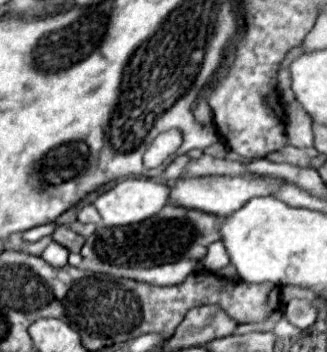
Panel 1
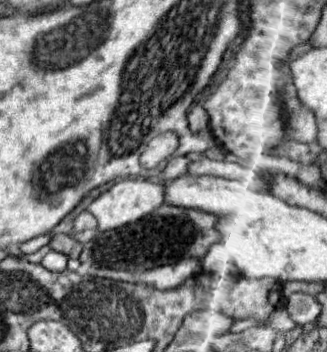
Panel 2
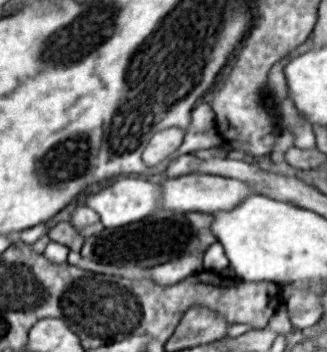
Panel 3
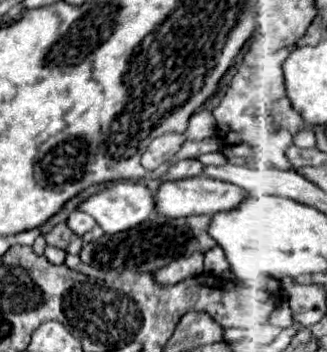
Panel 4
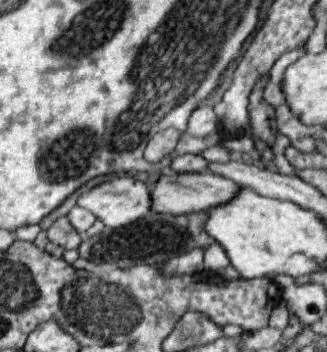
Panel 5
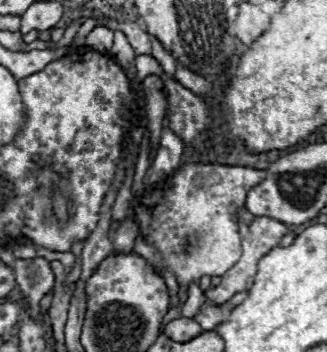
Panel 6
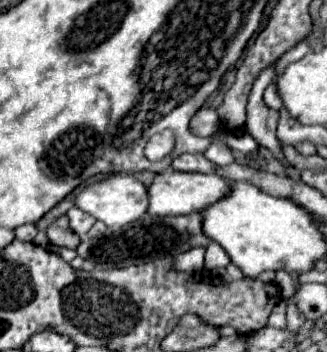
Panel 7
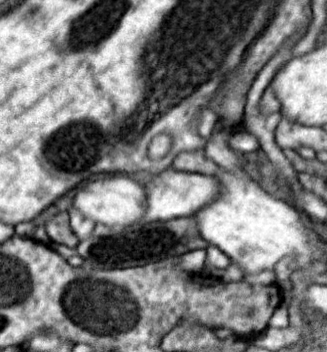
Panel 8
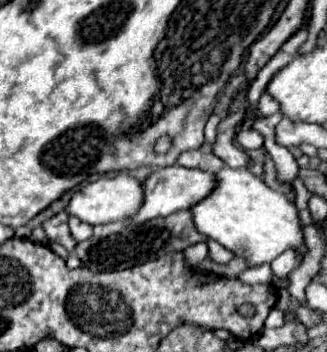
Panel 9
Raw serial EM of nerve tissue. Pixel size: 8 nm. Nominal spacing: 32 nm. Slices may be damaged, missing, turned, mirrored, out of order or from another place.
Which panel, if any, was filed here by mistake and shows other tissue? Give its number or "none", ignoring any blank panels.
6

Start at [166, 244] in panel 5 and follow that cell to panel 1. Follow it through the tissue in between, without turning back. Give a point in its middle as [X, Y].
[186, 233]

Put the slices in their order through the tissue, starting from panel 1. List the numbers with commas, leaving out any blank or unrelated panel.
1, 2, 3, 4, 5, 7, 8, 9

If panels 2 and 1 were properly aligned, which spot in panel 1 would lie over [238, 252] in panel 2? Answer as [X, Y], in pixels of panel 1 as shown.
[238, 258]

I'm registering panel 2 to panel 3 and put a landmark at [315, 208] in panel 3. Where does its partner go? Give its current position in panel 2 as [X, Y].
[313, 207]

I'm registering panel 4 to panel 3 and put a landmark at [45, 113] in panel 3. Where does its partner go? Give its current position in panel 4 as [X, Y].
[43, 117]

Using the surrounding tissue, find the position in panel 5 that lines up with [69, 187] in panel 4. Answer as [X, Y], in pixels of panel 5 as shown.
[72, 183]

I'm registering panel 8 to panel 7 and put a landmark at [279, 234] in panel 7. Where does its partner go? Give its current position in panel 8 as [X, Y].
[278, 236]

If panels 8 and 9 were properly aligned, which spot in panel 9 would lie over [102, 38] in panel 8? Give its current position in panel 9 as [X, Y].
[109, 40]

